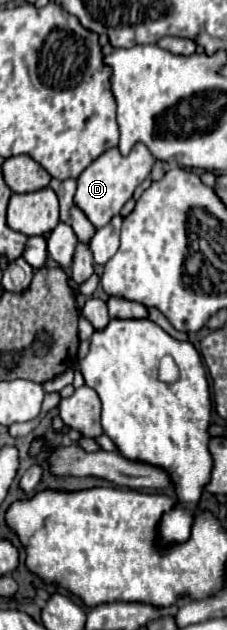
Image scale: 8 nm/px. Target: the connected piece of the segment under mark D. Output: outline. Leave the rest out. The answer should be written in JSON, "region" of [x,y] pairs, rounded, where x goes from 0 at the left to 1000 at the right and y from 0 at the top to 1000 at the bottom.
{"region":[[[595,229],[568,248],[533,248],[524,235],[480,235],[427,254],[410,254],[339,283],[330,324],[374,337],[419,362],[445,362],[533,337],[542,324],[586,311],[586,302],[656,279],[665,267],[665,241],[639,229]]]}

